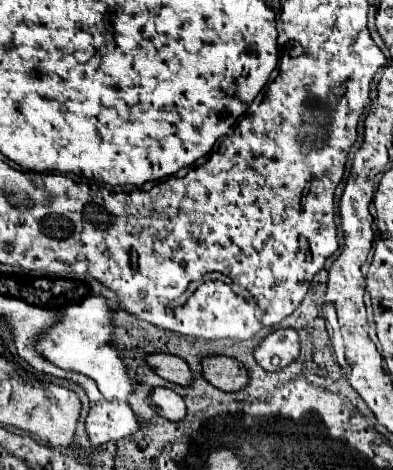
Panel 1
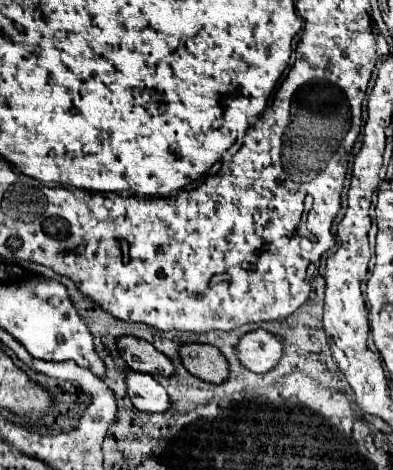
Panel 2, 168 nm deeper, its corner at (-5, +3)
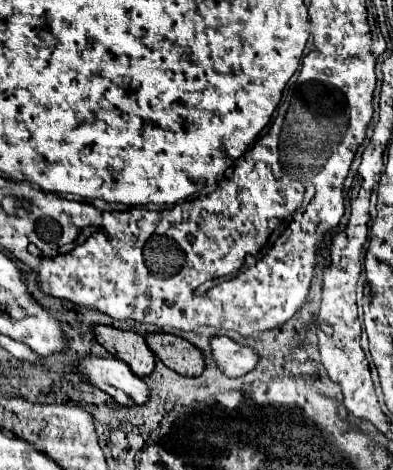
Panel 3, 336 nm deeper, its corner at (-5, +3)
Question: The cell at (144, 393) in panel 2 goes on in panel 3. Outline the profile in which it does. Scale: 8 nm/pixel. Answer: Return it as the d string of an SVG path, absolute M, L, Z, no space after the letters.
M83 358L77 366L77 374L89 384L107 392L121 406L143 404L149 398L147 384L131 372L131 368L117 358Z

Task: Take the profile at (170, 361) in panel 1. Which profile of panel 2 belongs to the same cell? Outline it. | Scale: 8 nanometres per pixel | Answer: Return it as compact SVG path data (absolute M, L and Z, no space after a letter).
M123 336L119 338L119 352L127 366L137 372L147 372L153 376L173 376L175 366L171 358L167 358L163 352L155 350L149 346L145 340L133 338L133 336Z

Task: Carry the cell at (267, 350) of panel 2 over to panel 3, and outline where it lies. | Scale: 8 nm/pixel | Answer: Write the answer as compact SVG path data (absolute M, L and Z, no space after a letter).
M215 336L211 340L211 352L217 368L229 378L245 376L257 366L259 360L259 356L249 346L237 344L227 336Z

